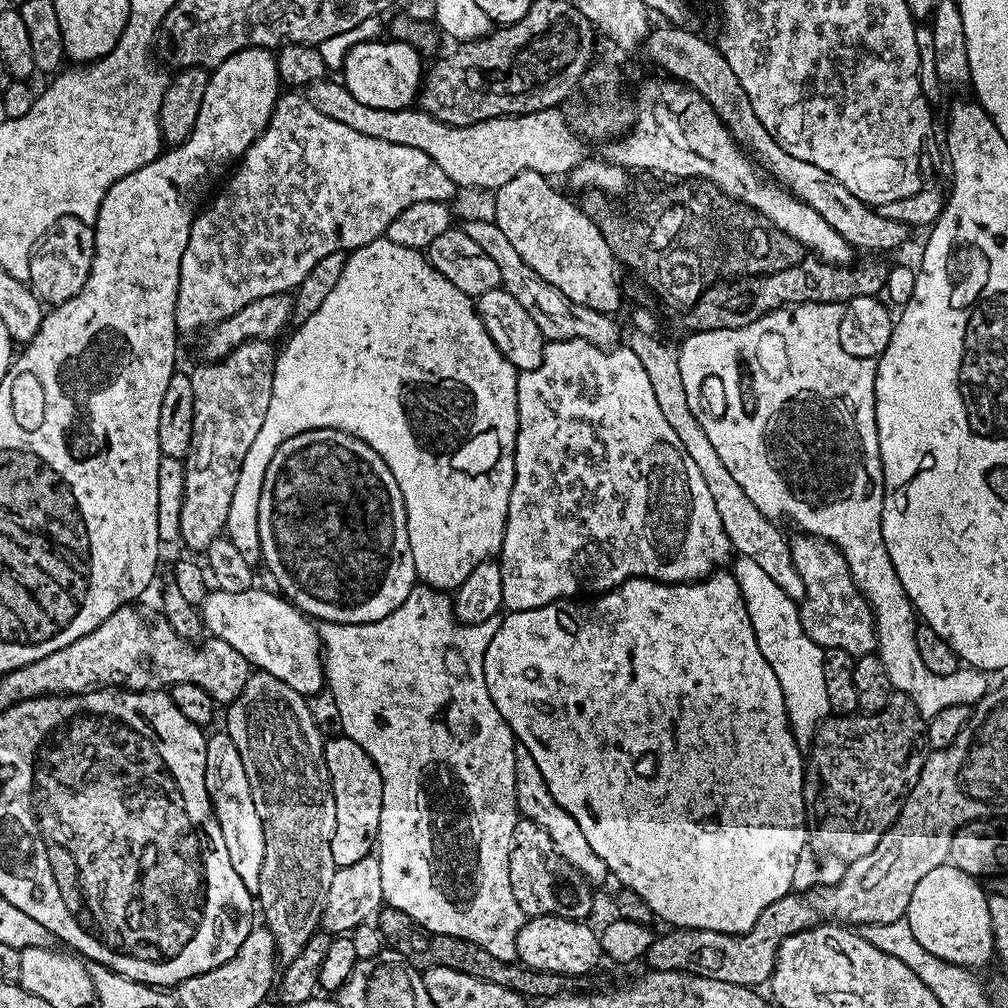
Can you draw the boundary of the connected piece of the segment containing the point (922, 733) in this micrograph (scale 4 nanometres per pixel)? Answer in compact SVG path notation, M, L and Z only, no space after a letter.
M893 691L890 702L886 702L880 712L850 716L829 714L821 720L806 752L806 784L811 791L812 788L816 791L820 836L825 846L837 856L837 861L857 860L878 846L882 834L886 834L886 830L896 821L905 798L918 782L925 759L926 720L905 692Z

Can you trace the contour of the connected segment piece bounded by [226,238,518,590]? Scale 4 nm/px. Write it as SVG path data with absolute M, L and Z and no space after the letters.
M381 238L361 248L354 248L348 253L348 261L342 270L342 278L330 290L329 296L322 301L322 306L306 318L306 322L295 329L292 337L287 337L288 345L279 349L272 369L272 393L270 394L270 410L266 410L266 419L262 422L262 430L254 434L254 443L242 458L242 466L238 474L238 486L234 486L234 498L230 502L230 514L226 518L227 539L242 550L242 558L256 566L261 563L260 535L258 534L258 502L262 498L262 482L266 482L266 470L270 466L270 458L290 438L308 432L312 428L337 428L339 432L350 434L366 446L370 446L390 466L394 478L398 482L398 490L402 490L404 509L408 519L410 534L410 554L414 554L414 570L423 583L441 590L455 590L466 578L470 578L470 570L478 566L478 562L495 557L504 541L504 527L510 506L510 490L514 486L514 454L516 453L516 435L518 434L518 394L516 393L516 367L500 353L498 346L486 334L486 326L482 326L482 318L476 313L473 297L467 296L454 282L442 278L438 270L429 262L421 249L398 246L398 242L390 242Z

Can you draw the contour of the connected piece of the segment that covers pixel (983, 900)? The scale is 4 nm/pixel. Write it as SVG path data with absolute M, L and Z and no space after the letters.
M953 864L930 870L930 874L914 886L906 919L910 922L910 930L914 930L914 938L918 938L918 946L946 962L980 970L983 964L994 960L988 896L977 877L958 870Z

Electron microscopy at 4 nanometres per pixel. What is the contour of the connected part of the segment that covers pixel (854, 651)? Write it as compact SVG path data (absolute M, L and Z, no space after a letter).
M796 534L790 543L792 561L804 583L804 598L798 604L801 633L809 636L821 650L846 650L853 658L875 653L876 616L868 599L860 593L844 553L823 536Z

